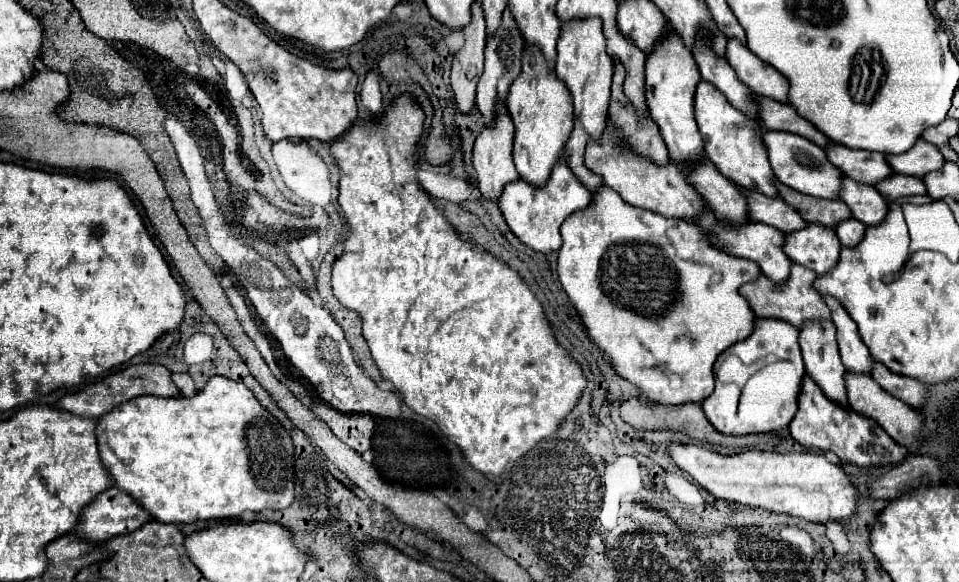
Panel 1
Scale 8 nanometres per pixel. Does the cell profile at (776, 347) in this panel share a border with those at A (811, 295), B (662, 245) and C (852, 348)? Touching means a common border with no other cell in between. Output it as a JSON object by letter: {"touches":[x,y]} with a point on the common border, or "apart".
{"A":{"touches":[779,319]},"B":{"touches":[739,341]},"C":"apart"}

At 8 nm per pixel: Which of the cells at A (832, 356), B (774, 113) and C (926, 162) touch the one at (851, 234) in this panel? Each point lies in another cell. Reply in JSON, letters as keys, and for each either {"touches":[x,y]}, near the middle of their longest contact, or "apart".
{"A":"apart","B":"apart","C":"apart"}

